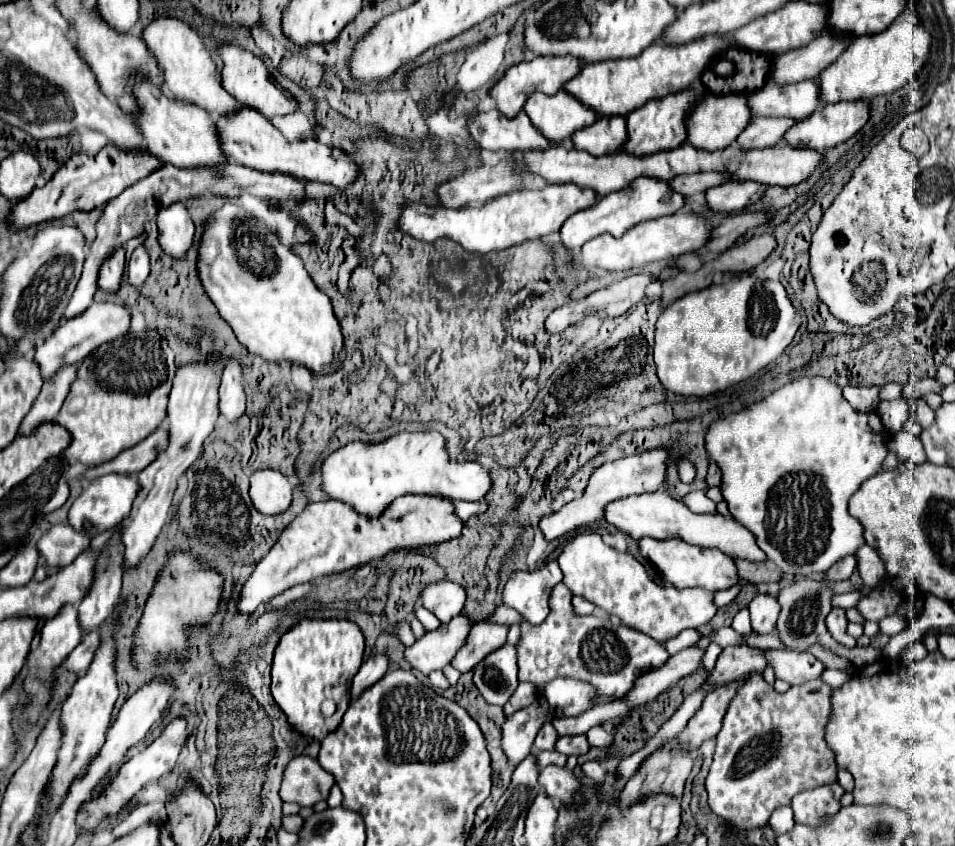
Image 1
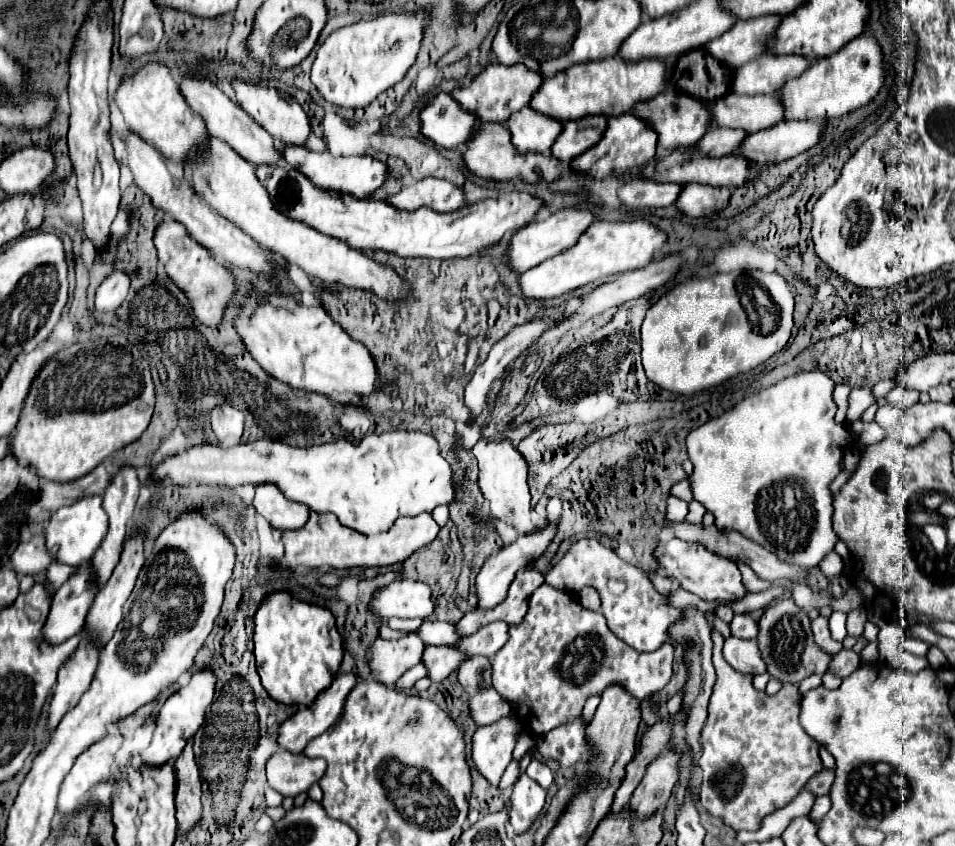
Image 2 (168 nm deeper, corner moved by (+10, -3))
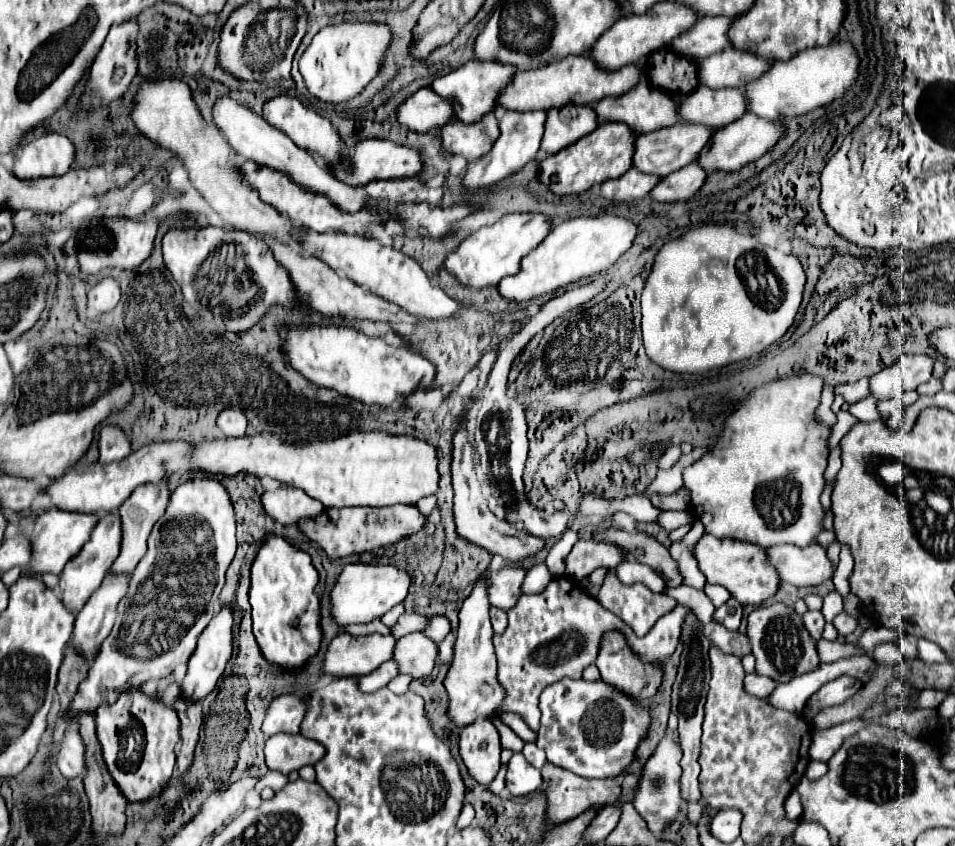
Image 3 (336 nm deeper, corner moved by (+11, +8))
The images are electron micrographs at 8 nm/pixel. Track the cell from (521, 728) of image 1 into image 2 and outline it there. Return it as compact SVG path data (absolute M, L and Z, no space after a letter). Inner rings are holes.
M507 716L505 720L477 728L473 736L473 762L493 786L499 784L505 768L513 760L511 754L521 730L517 716Z

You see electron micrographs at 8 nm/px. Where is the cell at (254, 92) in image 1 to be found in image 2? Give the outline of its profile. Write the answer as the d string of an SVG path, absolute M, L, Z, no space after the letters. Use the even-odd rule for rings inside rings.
M235 78L231 82L231 88L235 92L235 100L237 104L257 122L261 124L261 128L265 128L277 142L281 144L303 144L305 138L309 136L309 120L307 120L307 114L303 112L303 108L299 106L299 102L295 98L289 96L287 100L287 94L279 94L275 88L267 88L263 84L251 84L251 82L243 82L239 78Z

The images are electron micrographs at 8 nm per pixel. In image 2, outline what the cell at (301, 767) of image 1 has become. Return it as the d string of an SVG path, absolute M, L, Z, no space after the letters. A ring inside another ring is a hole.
M277 750L267 762L267 780L281 796L299 796L307 792L325 774L325 760L307 758L305 754L291 754Z

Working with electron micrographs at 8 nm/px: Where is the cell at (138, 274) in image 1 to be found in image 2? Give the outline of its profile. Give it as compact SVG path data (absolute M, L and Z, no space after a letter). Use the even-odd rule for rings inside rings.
M115 270L105 278L105 282L97 288L95 296L95 310L97 312L115 312L123 300L127 298L131 278L123 270Z

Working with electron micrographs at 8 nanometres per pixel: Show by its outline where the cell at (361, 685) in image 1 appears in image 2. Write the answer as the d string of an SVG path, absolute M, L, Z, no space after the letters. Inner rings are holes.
M355 672L339 674L339 676L333 680L333 684L317 696L317 700L315 700L315 704L313 704L311 708L301 708L297 714L293 714L289 720L283 722L283 726L279 728L279 738L277 738L279 746L281 746L283 750L293 752L293 754L301 754L303 748L309 744L309 740L321 736L321 732L325 732L325 730L341 716L343 706L345 706L345 698L347 698L349 692L353 690L355 682L357 682L357 674L355 674Z

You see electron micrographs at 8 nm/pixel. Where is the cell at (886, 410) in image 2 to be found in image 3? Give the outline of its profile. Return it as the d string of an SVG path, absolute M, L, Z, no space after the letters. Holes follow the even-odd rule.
M868 395L866 399L850 405L848 409L858 421L878 421L880 419L880 413L876 409L876 399L872 395Z

